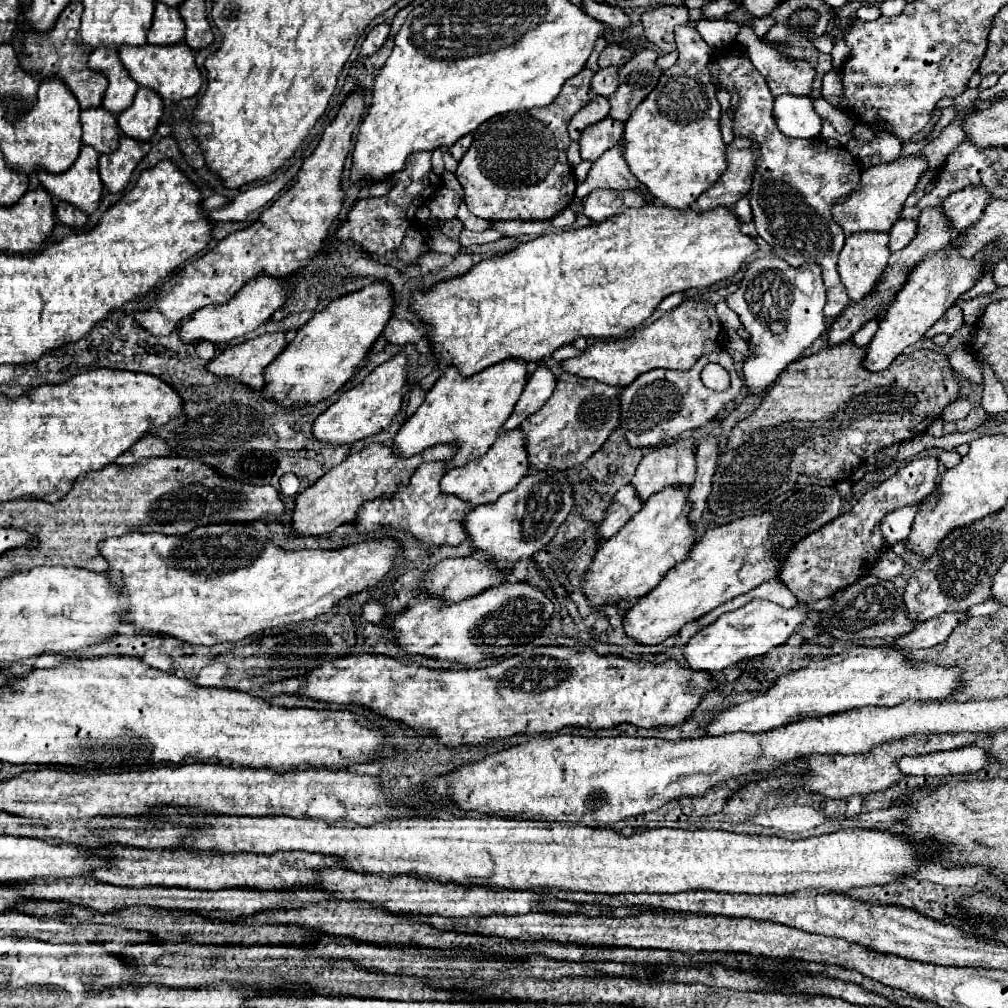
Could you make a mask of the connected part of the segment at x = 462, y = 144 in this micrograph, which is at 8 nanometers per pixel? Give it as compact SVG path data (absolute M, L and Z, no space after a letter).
M467 134L467 136L463 136L463 140L457 140L451 148L449 148L449 152L451 152L451 156L459 162L461 158L463 158L463 154L467 152L467 148L469 148L469 144L471 144L471 140L473 140L473 136L471 134Z

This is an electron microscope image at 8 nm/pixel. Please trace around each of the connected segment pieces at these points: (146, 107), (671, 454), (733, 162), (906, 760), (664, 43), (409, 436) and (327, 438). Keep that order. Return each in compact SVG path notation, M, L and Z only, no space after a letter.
M139 88L135 100L123 114L117 116L117 124L123 134L147 142L155 134L155 128L163 116L163 100L151 88Z
M691 438L663 448L649 448L631 480L641 502L671 488L691 486L695 480L695 446Z
M733 140L727 146L727 168L719 176L719 180L699 196L695 208L699 212L713 210L717 206L731 208L741 196L751 190L751 174L755 168L755 152L757 148L745 140Z
M965 746L959 750L933 752L923 756L903 756L897 760L899 770L905 776L957 776L979 772L987 764L989 756L979 746Z
M657 6L641 16L643 32L649 42L653 42L663 54L675 50L673 28L677 24L689 22L689 10L685 6Z
M503 360L491 368L481 370L475 376L461 376L457 368L447 368L445 374L427 392L419 410L401 426L393 438L393 450L401 458L409 458L435 444L455 444L457 452L447 462L447 470L463 466L483 456L499 436L505 420L511 416L523 388L527 384L527 372L523 360Z
M397 354L389 362L375 368L361 384L343 392L335 404L331 404L321 416L317 416L317 420L313 422L313 436L319 442L343 446L385 430L401 408L403 388L407 380L405 364L407 364L407 358L403 354Z

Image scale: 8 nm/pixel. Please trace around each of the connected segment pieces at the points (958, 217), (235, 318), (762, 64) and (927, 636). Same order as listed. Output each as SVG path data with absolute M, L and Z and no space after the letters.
M969 186L963 192L955 192L943 200L943 212L949 220L949 230L963 232L975 224L985 206L989 204L991 194L983 186Z
M259 276L259 278L251 280L227 304L209 306L209 308L195 312L195 316L191 316L187 322L181 324L179 338L185 344L195 344L195 342L203 342L203 340L211 342L211 344L221 344L221 342L229 342L233 338L245 336L247 332L255 330L259 324L267 322L269 316L273 316L273 312L283 306L283 302L287 298L287 294L285 294L287 282L289 282L287 278L285 280L273 280L271 276Z
M739 24L737 40L747 48L753 66L767 80L773 96L795 94L811 96L815 68L805 60L789 60L785 54L773 50L759 36L749 34L747 24Z
M961 612L935 616L935 620L915 624L915 628L907 636L899 636L899 640L895 640L887 646L899 648L899 650L905 650L905 652L915 652L919 648L931 648L931 646L947 640L947 636L953 632L953 628L963 620L967 620L967 618Z

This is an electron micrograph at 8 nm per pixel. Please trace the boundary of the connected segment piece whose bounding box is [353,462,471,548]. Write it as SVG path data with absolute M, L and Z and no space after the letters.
M431 462L423 464L415 470L407 486L401 486L399 492L391 498L377 498L367 500L363 508L359 508L353 526L359 534L377 534L383 528L405 530L423 546L459 546L467 540L467 532L461 524L461 518L471 510L469 504L459 500L457 496L445 496L439 490L439 480L445 474L445 462Z

